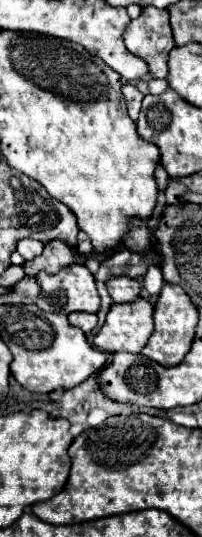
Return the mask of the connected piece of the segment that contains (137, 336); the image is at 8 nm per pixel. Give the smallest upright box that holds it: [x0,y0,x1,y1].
[94,300,154,354]

